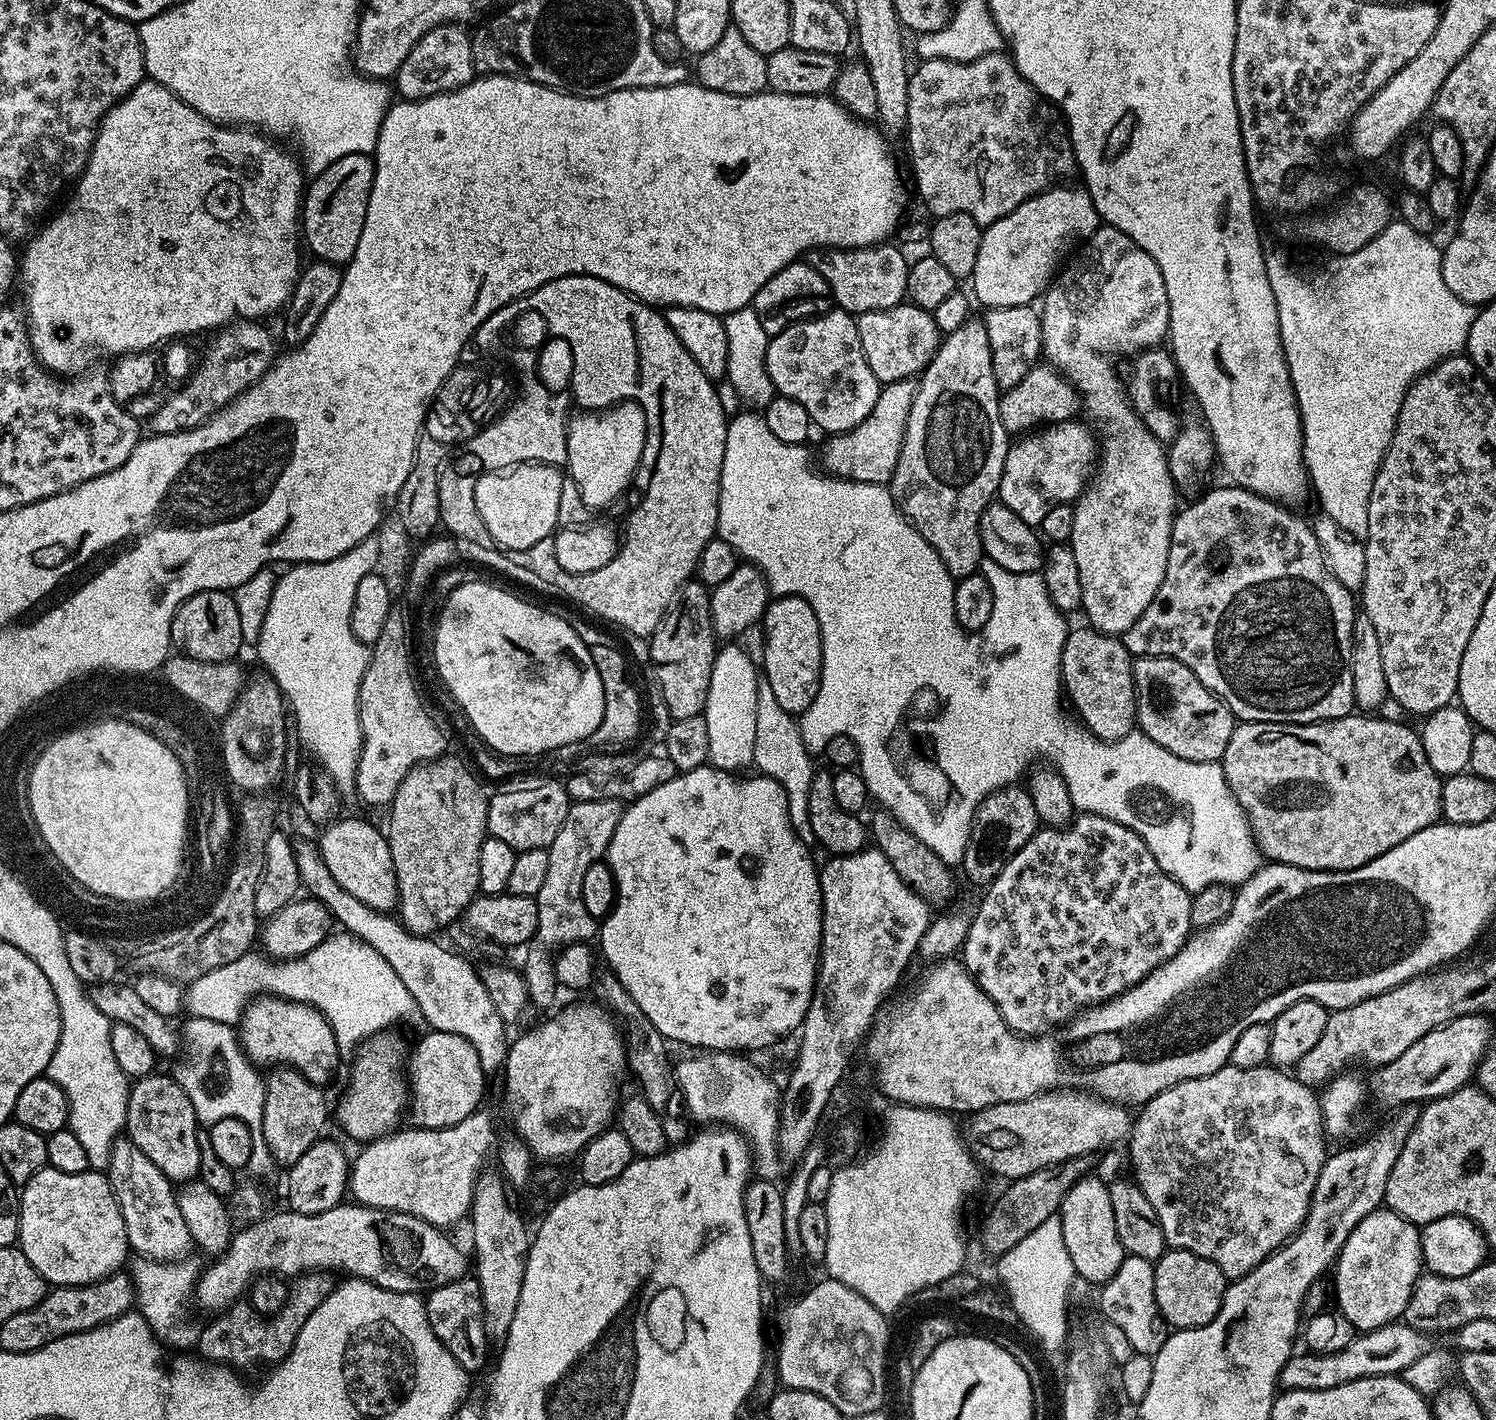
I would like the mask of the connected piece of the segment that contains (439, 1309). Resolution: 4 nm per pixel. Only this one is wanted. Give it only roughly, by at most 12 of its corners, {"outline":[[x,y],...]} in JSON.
{"outline":[[480,1281],[427,1293],[434,1334],[470,1374],[488,1360]]}

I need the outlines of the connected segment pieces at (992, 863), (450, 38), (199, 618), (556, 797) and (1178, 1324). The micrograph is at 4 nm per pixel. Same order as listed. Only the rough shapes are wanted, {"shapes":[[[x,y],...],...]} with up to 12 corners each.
{"shapes":[[[1027,787],[990,793],[972,819],[965,878],[991,884],[1041,822]],[[430,30],[394,77],[406,100],[455,92],[474,78],[472,37]],[[235,595],[191,596],[172,617],[172,642],[211,664],[245,647]],[[559,779],[488,796],[488,831],[549,848],[569,803]],[[1173,1248],[1155,1261],[1154,1298],[1173,1329],[1218,1314],[1229,1281]]]}

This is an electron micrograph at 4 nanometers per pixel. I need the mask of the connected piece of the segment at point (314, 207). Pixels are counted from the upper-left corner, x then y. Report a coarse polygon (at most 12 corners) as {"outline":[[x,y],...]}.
{"outline":[[346,154],[311,177],[302,240],[344,266],[362,238],[375,159]]}

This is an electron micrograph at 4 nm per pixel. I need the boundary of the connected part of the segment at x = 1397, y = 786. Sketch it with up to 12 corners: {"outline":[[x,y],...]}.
{"outline":[[1237,723],[1261,857],[1345,872],[1437,823],[1419,731]]}

